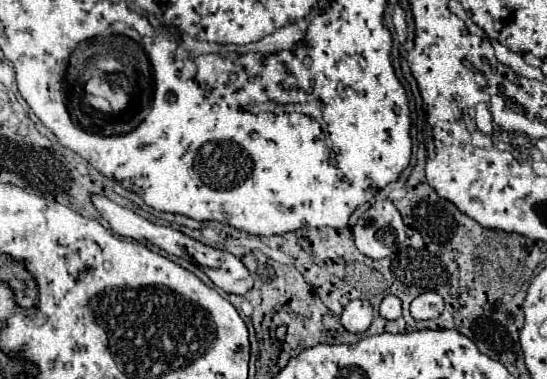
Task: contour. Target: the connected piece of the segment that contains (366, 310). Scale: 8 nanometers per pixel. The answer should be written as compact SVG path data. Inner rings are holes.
M353 300L343 308L341 324L347 332L365 332L373 322L373 308L367 300Z

